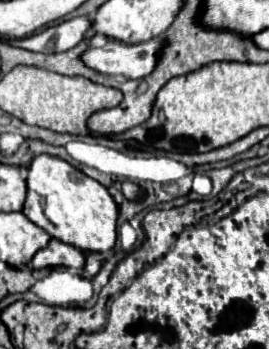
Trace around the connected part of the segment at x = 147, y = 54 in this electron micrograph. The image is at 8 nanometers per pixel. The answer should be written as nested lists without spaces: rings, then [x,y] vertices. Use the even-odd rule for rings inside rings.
[[[162,37],[144,41],[138,45],[124,45],[120,41],[108,41],[100,49],[86,49],[80,59],[86,67],[102,75],[122,75],[126,79],[140,79],[152,73]]]

